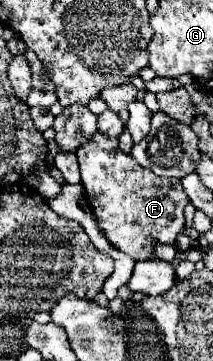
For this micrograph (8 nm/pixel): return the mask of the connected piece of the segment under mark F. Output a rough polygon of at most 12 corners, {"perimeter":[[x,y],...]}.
{"perimeter":[[95,133],[77,157],[115,249],[145,261],[173,243],[189,203],[179,179]]}

